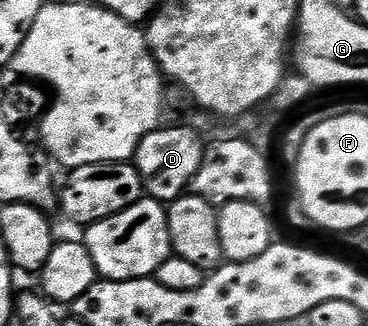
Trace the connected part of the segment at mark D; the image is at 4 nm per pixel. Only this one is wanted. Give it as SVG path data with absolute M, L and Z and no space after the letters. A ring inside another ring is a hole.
M175 123L170 129L165 128L158 127L154 133L147 134L139 143L135 158L145 193L162 203L185 196L203 163L207 148L206 142L201 142L204 141L202 134L189 130L182 123Z

